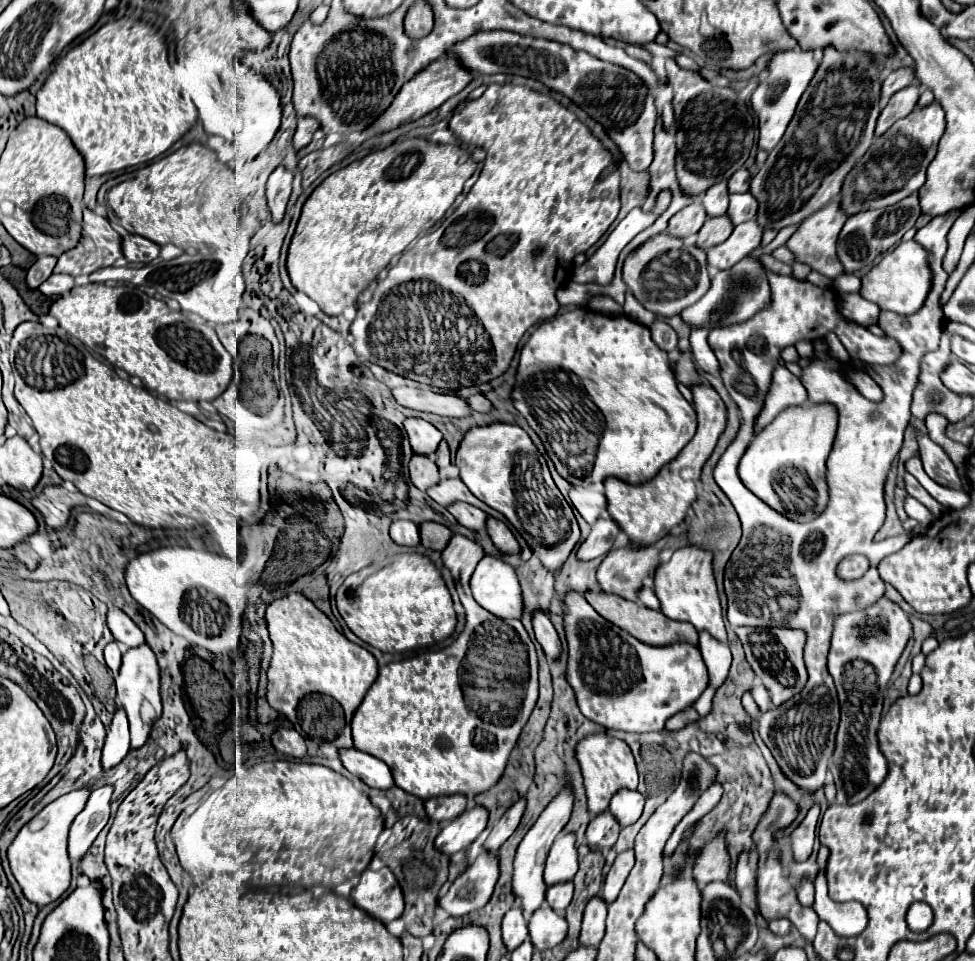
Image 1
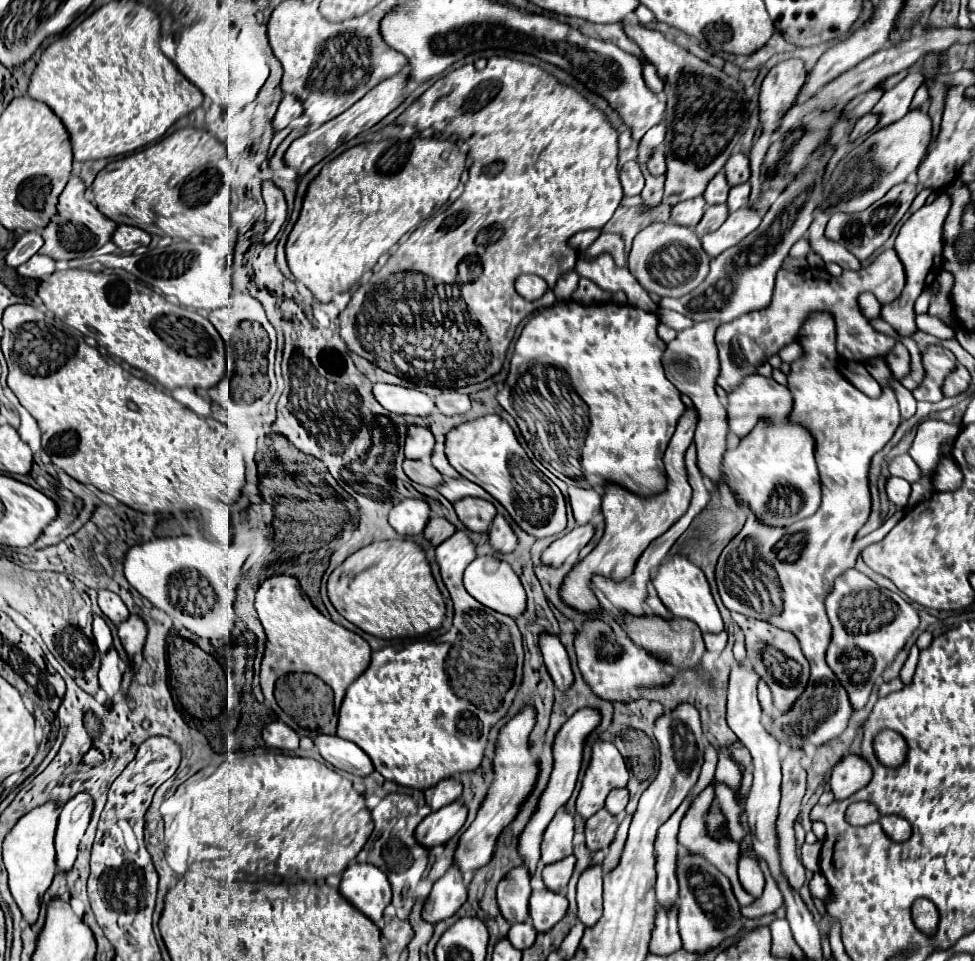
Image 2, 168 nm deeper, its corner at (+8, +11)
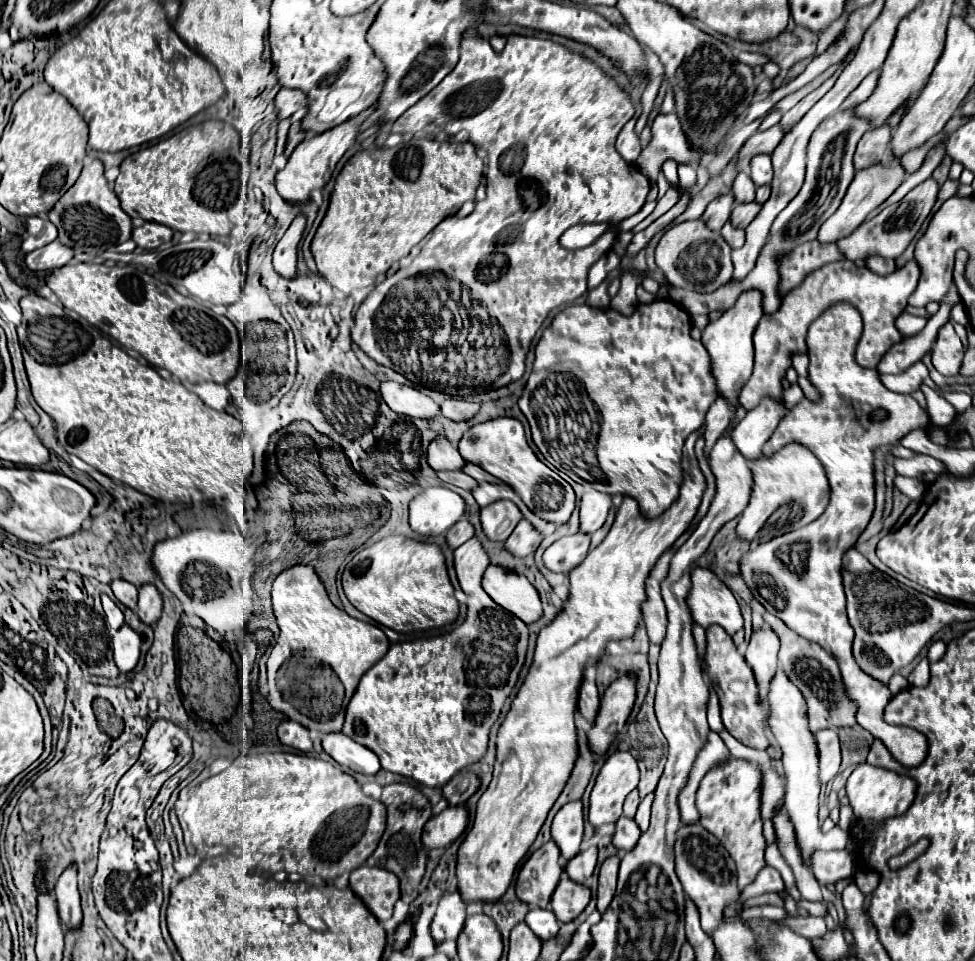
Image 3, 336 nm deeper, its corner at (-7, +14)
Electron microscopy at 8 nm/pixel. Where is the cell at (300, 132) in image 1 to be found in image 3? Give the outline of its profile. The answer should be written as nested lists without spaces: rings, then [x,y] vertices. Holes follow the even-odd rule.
[[[281,88],[277,98],[275,98],[275,108],[279,110],[279,118],[285,120],[293,116],[301,106],[305,106],[307,96],[301,90],[291,90],[291,88]]]

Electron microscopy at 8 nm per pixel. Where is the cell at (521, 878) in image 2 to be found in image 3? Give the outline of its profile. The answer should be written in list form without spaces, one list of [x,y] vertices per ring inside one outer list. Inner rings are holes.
[[[547,842],[539,850],[535,850],[519,870],[515,882],[517,898],[531,908],[547,908],[561,874],[557,860],[559,848],[553,842]]]

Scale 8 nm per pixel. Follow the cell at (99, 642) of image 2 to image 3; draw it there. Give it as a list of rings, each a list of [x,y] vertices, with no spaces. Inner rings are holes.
[[[101,596],[101,602],[103,602],[103,610],[105,610],[105,623],[107,624],[107,628],[110,634],[114,634],[123,624],[125,624],[125,620],[123,620],[123,612],[119,610],[119,606],[109,598],[109,596]]]

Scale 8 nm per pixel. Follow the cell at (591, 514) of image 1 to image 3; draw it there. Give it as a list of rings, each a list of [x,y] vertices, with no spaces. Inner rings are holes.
[[[587,490],[581,498],[581,532],[593,534],[595,530],[599,530],[605,524],[611,506],[613,504],[609,494]]]

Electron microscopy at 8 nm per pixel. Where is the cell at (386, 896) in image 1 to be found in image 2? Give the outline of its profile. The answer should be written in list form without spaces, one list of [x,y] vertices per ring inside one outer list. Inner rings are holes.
[[[352,863],[342,873],[340,893],[374,923],[382,917],[384,907],[392,899],[386,875],[370,863]]]

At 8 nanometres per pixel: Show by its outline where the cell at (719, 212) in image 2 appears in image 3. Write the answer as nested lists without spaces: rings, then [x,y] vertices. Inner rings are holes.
[[[755,202],[739,204],[739,206],[733,208],[729,222],[731,222],[735,228],[745,228],[745,226],[751,222],[751,216],[755,216],[755,212],[759,212],[759,208],[761,208],[761,206],[755,204]]]

